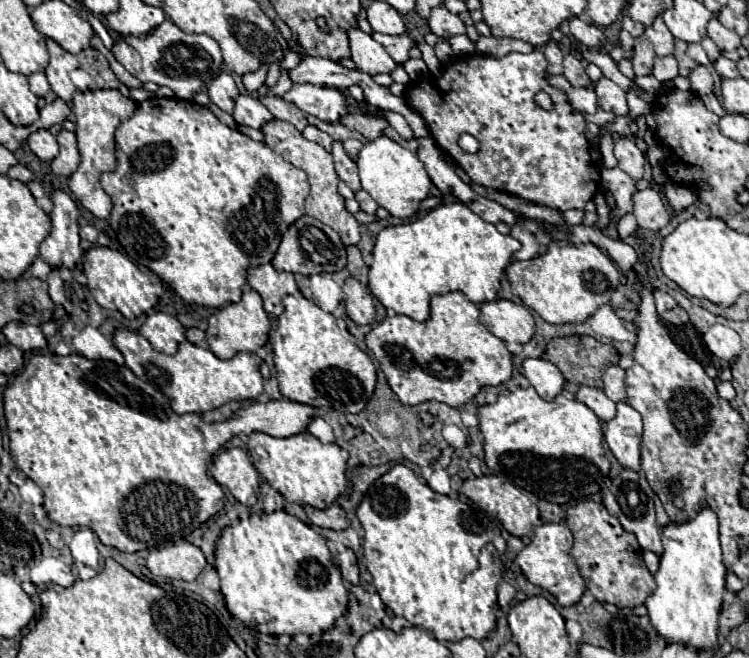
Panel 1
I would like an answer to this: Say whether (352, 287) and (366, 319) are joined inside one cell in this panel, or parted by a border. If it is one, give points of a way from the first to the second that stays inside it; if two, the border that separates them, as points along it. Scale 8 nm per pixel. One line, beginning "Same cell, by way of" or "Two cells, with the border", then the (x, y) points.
Same cell, by way of (363, 306), (368, 317)

